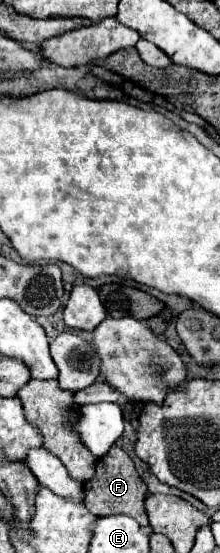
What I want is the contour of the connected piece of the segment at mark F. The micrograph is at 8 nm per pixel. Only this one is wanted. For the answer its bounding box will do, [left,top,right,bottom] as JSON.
[85,445,149,527]

